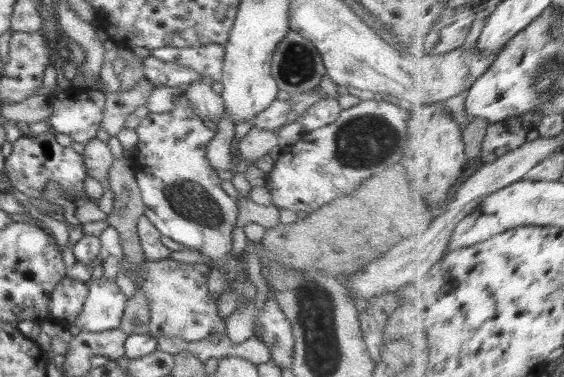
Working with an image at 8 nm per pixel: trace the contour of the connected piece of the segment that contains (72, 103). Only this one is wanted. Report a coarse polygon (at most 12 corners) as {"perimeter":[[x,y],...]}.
{"perimeter":[[106,94],[49,100],[56,133],[86,144],[103,123]]}

